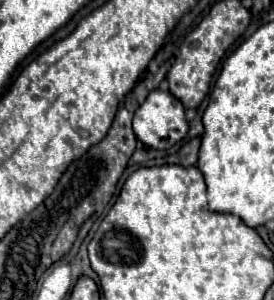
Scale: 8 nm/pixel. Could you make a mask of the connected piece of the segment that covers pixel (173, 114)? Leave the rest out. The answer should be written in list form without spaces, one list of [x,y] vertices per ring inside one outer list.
[[[152,90],[146,102],[134,112],[132,128],[146,148],[172,148],[188,132],[184,106],[170,92]]]

